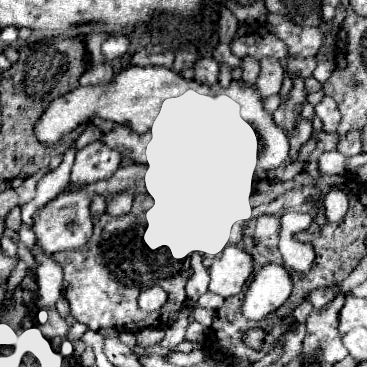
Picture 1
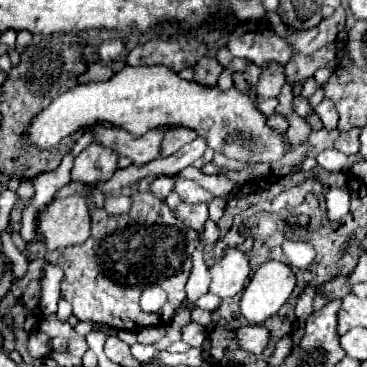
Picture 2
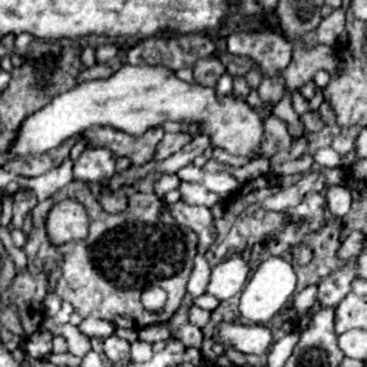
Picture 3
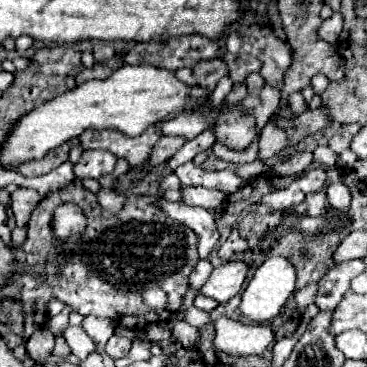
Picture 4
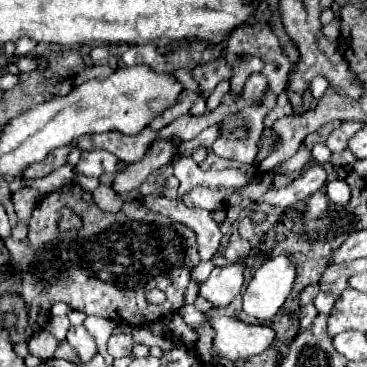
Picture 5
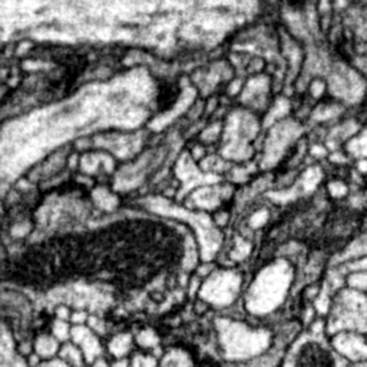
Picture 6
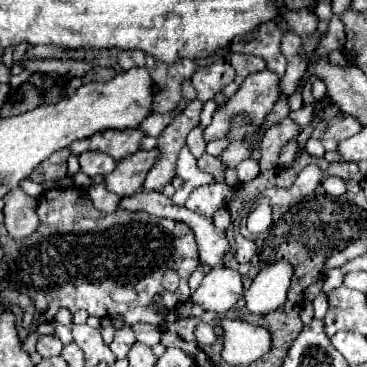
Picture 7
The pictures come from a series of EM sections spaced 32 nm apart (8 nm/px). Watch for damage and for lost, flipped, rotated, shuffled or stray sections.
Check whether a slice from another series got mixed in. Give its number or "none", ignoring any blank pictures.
none

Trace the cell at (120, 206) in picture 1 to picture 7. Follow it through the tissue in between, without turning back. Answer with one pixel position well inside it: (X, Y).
(104, 201)

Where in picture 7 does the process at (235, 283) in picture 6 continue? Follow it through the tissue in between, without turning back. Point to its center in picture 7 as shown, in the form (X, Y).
(222, 288)

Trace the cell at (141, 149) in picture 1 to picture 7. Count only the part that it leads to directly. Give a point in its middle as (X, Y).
(119, 143)

